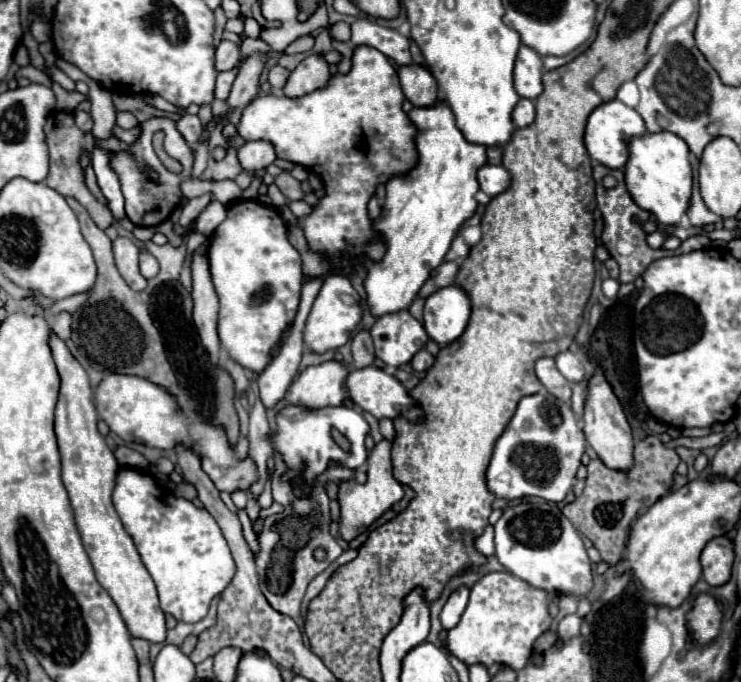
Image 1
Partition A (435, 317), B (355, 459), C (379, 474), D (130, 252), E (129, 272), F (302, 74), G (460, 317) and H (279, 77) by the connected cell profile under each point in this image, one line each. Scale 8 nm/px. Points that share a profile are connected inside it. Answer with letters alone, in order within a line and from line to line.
A G
B
C
D E
F
H

